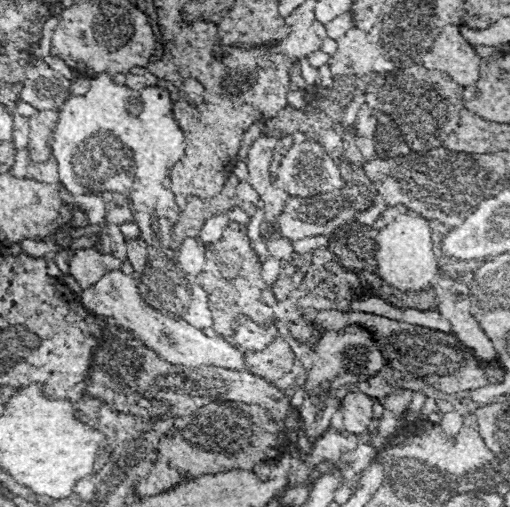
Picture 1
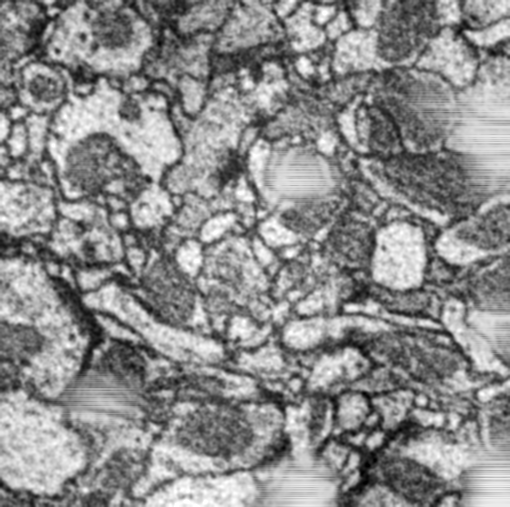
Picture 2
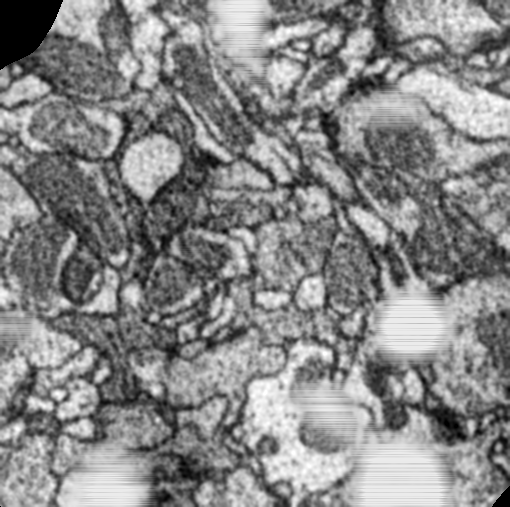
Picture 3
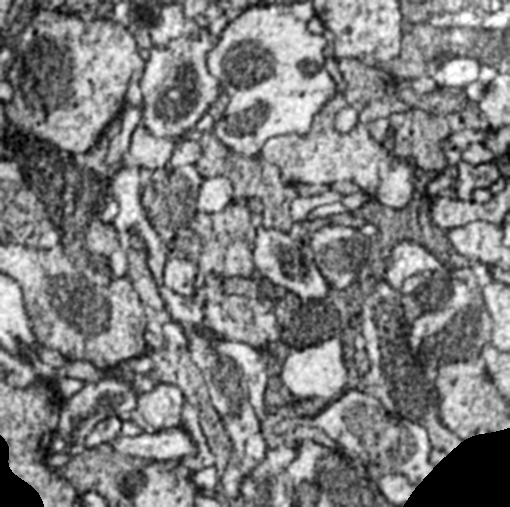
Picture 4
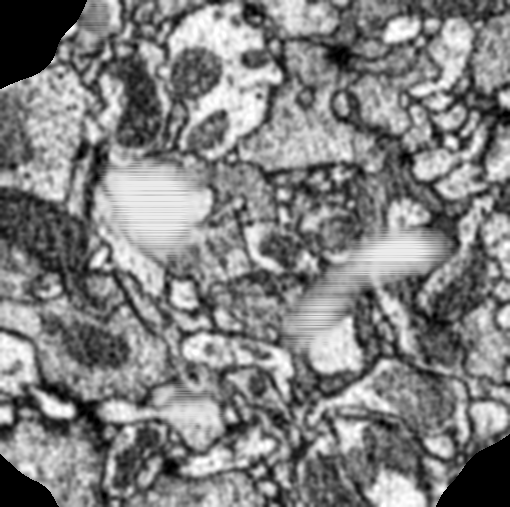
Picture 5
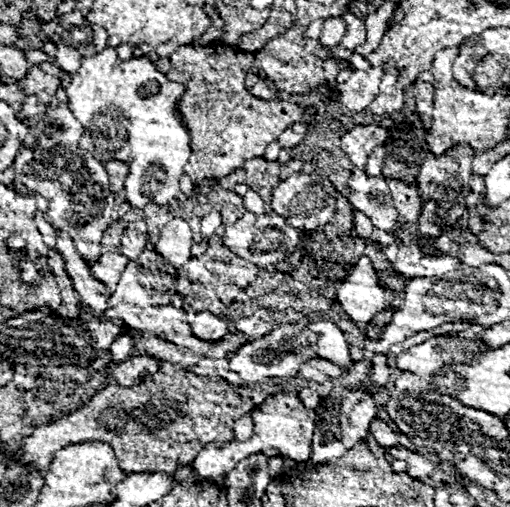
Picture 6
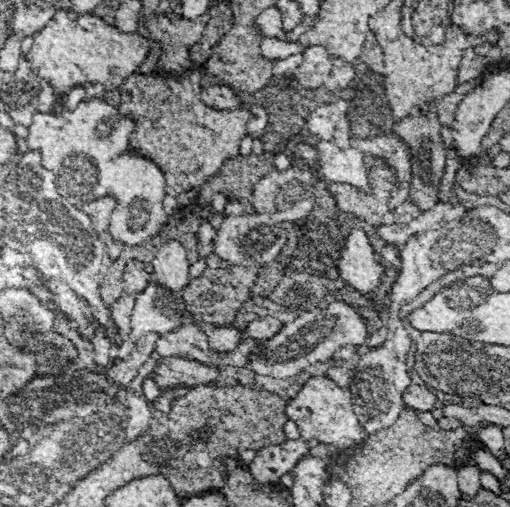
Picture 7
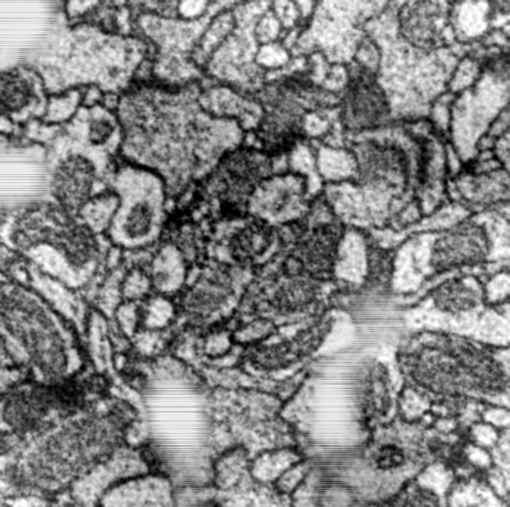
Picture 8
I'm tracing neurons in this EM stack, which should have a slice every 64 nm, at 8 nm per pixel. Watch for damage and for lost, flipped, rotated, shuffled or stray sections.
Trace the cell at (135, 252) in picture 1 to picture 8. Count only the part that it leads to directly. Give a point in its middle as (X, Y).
(136, 286)

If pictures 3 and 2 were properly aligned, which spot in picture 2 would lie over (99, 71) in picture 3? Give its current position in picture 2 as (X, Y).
(491, 297)

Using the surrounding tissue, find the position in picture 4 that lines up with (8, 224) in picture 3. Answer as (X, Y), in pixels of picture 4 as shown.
(474, 370)

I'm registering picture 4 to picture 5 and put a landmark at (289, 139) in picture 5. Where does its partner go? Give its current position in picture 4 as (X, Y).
(317, 151)

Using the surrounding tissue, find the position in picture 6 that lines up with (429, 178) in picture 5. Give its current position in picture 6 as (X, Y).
(367, 101)

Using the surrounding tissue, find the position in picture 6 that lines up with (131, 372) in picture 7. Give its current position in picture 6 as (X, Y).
(104, 336)

